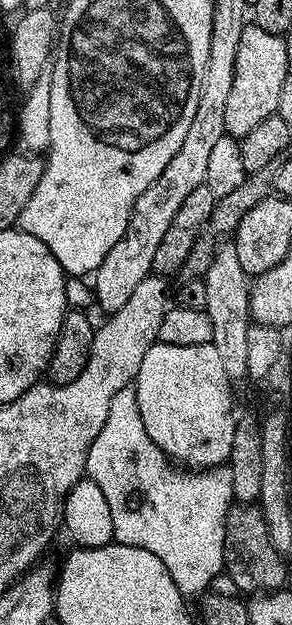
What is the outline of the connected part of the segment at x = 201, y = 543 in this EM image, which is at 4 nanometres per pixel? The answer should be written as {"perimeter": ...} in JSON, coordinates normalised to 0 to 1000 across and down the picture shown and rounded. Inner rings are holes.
{"perimeter":[[[445,618],[408,624],[408,630],[380,637],[380,656],[366,656],[366,675],[353,675],[339,701],[312,707],[291,762],[318,768],[325,778],[339,778],[339,784],[353,784],[366,810],[380,810],[390,866],[514,880],[517,886],[531,886],[572,907],[572,915],[586,918],[589,930],[613,939],[623,952],[675,954],[699,949],[723,938],[716,934],[767,914],[774,826],[801,802],[795,752],[784,744],[767,742],[743,744],[740,749],[620,758],[586,755],[582,747],[589,744],[575,730],[531,714],[531,707],[517,707],[490,682],[466,619]]]}

